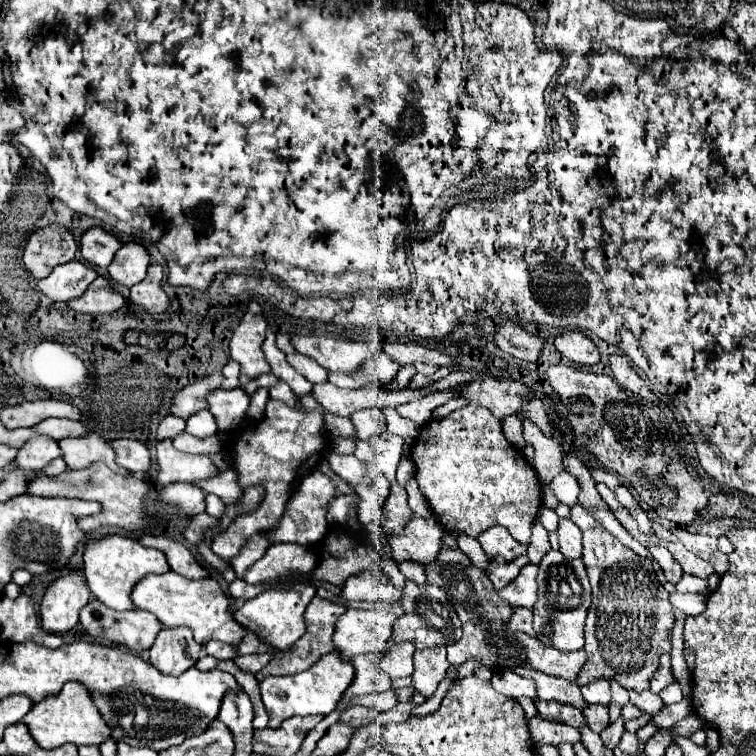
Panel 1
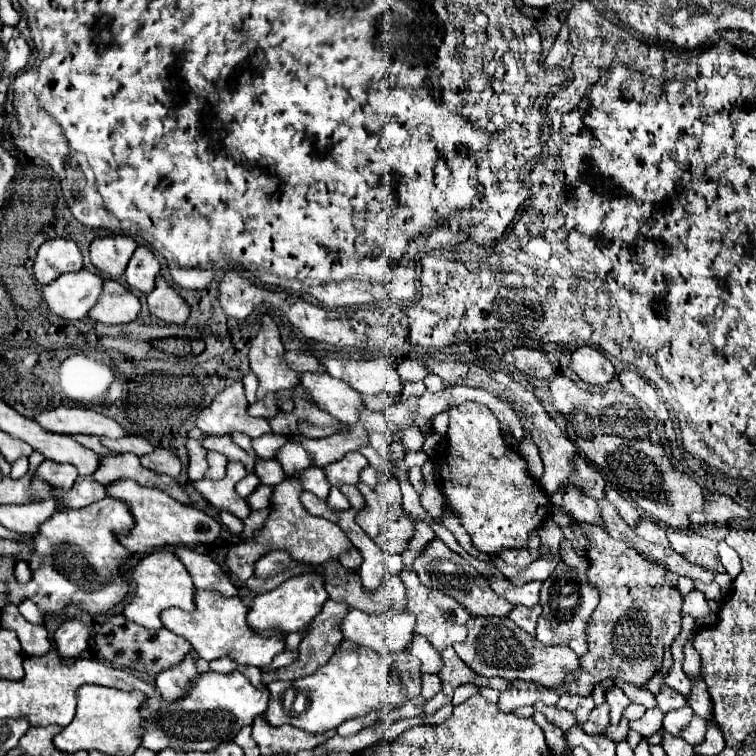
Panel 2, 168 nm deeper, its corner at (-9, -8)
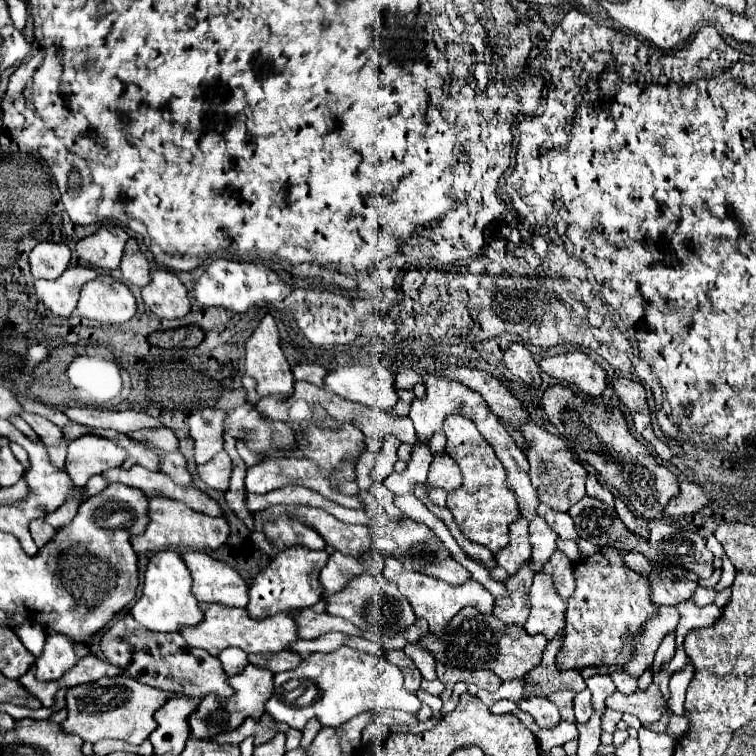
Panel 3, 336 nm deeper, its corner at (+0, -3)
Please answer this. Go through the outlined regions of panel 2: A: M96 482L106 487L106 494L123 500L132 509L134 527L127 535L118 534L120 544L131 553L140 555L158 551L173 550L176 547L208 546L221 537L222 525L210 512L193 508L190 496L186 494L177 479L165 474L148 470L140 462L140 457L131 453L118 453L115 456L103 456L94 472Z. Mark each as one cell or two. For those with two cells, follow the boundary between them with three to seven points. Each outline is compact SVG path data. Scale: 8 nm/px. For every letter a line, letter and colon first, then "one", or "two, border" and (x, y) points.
A: two, border (105, 486), (116, 480), (129, 478), (141, 485), (155, 486), (162, 489), (191, 507)

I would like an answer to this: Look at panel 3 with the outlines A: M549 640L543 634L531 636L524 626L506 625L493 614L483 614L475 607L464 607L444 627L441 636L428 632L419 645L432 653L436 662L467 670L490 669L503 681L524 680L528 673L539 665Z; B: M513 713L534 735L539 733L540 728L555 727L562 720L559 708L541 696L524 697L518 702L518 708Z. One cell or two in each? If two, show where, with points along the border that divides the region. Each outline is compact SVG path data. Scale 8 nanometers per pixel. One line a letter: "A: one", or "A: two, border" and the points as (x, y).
A: one
B: two, border (518, 707), (520, 710), (525, 710), (540, 727)

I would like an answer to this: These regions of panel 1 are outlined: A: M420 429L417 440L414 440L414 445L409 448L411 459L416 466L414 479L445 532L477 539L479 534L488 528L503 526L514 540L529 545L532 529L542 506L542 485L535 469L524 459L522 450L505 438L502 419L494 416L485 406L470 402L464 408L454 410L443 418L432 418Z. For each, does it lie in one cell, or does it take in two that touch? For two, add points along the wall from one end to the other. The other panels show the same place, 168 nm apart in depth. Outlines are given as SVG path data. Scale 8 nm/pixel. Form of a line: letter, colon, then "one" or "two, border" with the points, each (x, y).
A: one

